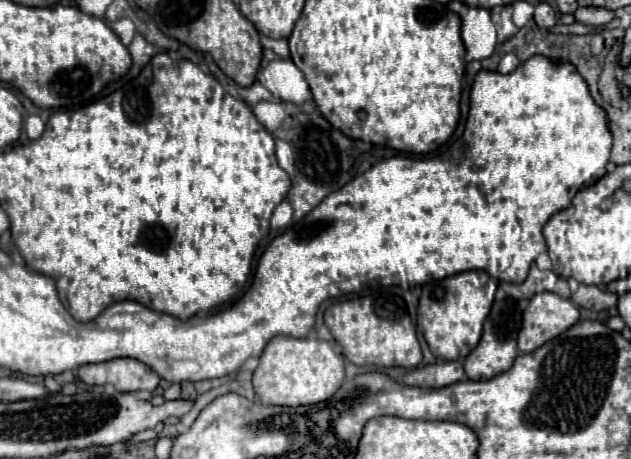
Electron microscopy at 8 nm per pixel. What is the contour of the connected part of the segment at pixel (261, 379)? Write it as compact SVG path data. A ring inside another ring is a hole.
M275 336L259 356L259 366L253 372L253 388L261 404L273 406L307 406L329 400L343 384L343 356L333 346L317 338Z

